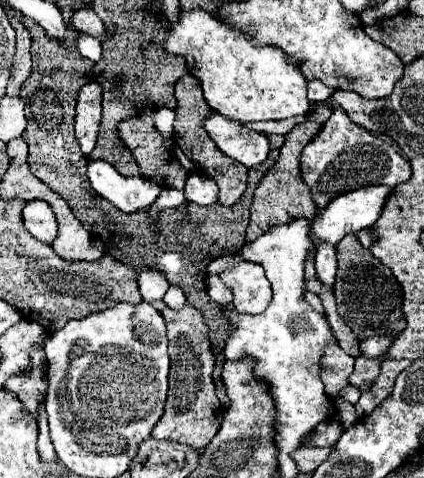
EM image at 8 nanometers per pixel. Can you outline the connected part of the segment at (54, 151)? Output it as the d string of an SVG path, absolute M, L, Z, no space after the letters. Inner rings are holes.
M25 17L23 23L29 29L31 39L33 39L31 43L33 71L21 89L21 99L25 103L25 117L27 117L23 141L29 145L29 165L31 165L33 175L41 179L49 189L57 191L69 201L75 217L79 217L83 227L93 237L101 239L105 245L105 251L109 251L109 255L113 255L117 261L127 263L135 271L143 265L157 267L159 271L165 273L171 285L183 287L187 303L195 305L203 313L209 325L209 341L211 341L213 355L217 361L215 371L213 371L213 381L217 387L215 391L221 401L229 403L227 391L221 381L221 371L225 363L223 339L227 339L227 331L231 331L231 327L227 327L227 319L223 317L221 307L207 297L205 275L207 275L207 265L211 263L211 259L225 255L225 253L237 253L239 247L243 247L253 191L257 183L261 181L261 177L277 161L279 151L277 149L269 151L267 159L259 167L249 169L249 183L239 203L231 207L223 207L223 203L217 201L213 205L201 207L201 205L185 201L177 209L165 209L153 229L153 225L147 221L147 209L139 209L133 215L119 211L113 203L107 203L107 199L103 199L101 195L95 195L85 175L87 159L81 153L79 143L75 139L73 121L75 121L75 103L77 103L78 93L82 86L93 81L94 63L84 59L75 49L71 51L61 49L59 43L49 39L43 27L39 27L29 17ZM75 69L77 73L73 73ZM47 107L51 111L45 111Z

